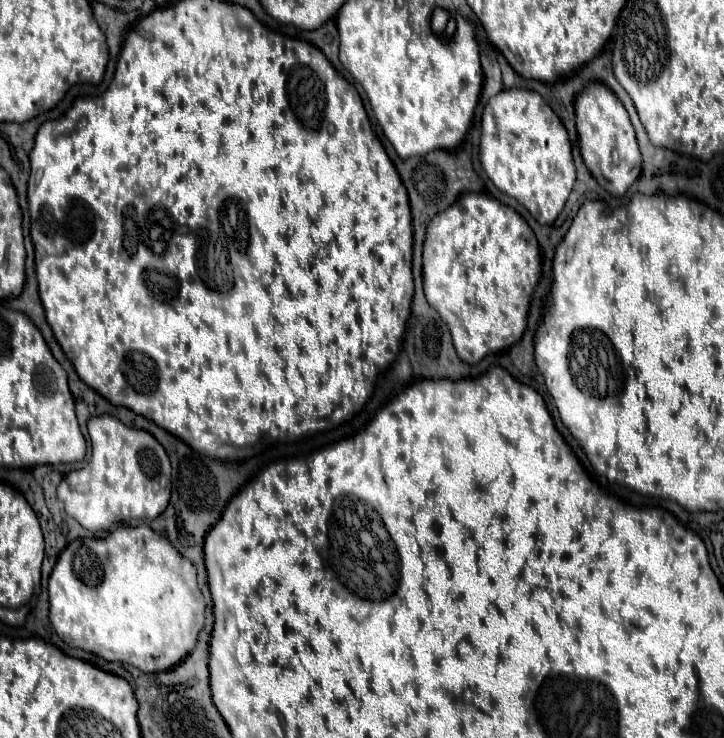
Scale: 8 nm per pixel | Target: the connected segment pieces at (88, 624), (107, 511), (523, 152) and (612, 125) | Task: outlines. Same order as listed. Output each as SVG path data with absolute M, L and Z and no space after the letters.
M118 526L106 538L80 538L58 556L48 582L50 622L56 634L72 648L82 648L108 662L126 662L152 674L180 664L196 646L204 628L204 598L196 582L194 564L168 538L150 526Z
M110 414L94 416L88 420L88 434L92 440L92 458L82 470L74 470L64 476L58 486L58 498L64 502L66 514L72 516L80 526L90 532L110 530L116 524L128 524L130 520L156 518L164 512L170 500L170 460L162 444L146 430L124 426L118 418Z
M510 88L488 100L482 116L480 160L494 186L520 202L540 224L556 220L576 178L568 132L534 90Z
M588 84L576 98L576 128L582 160L590 174L612 196L624 196L626 190L640 178L642 156L634 126L618 96L604 84Z

